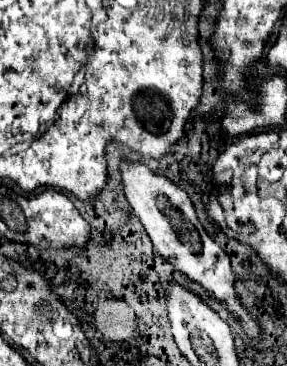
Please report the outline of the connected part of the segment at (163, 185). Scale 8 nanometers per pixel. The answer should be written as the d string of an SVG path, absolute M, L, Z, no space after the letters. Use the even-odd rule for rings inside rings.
M123 159L121 165L119 165L119 171L121 171L121 179L123 179L125 199L129 201L133 213L143 223L147 235L153 241L155 251L159 255L163 255L175 269L185 273L189 279L201 283L213 297L225 301L231 315L241 321L245 333L251 335L251 337L257 337L261 333L261 329L257 325L257 319L253 319L247 313L247 309L239 305L237 293L233 289L235 275L231 271L229 255L203 229L203 225L197 219L197 213L195 213L195 207L193 207L189 195L179 185L169 181L165 175L159 175L159 173L151 171L141 161Z

